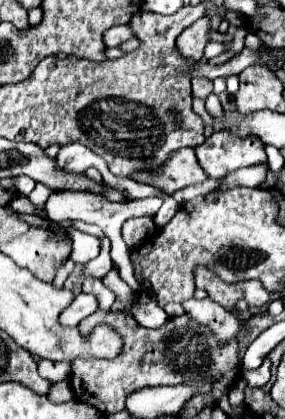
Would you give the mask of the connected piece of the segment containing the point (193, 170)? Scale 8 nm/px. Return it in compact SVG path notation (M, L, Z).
M179 148L179 152L173 152L173 156L167 160L161 172L153 172L153 176L141 176L139 172L137 176L133 176L133 180L157 186L163 192L173 194L175 190L205 182L207 174L199 166L193 148Z

